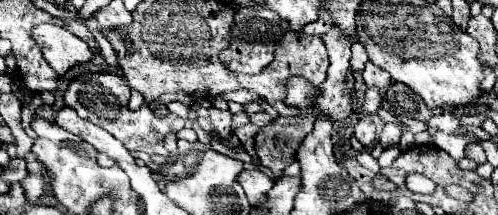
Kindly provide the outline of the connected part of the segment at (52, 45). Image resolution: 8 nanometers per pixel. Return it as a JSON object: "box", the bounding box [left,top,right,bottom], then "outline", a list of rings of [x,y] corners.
{"box":[33,25,95,77],"outline":[[[39,25],[33,31],[33,39],[41,47],[45,61],[59,77],[63,77],[69,69],[77,65],[93,61],[95,57],[85,41],[57,25]]]}

